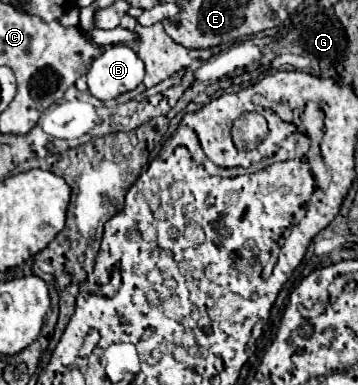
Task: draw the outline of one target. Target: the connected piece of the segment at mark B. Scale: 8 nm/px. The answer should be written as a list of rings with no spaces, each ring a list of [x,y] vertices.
[[[112,45],[94,59],[88,71],[88,91],[110,101],[126,91],[136,89],[144,79],[144,61],[128,45]]]

